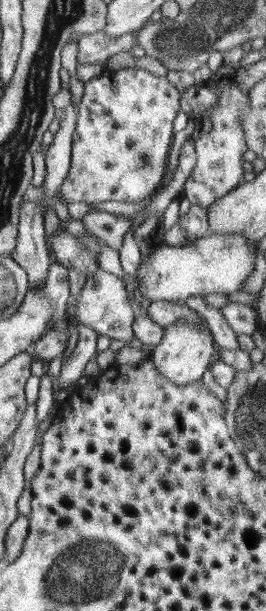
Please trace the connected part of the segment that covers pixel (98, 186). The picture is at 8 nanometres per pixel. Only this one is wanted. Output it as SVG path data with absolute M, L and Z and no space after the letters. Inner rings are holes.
M145 69L105 71L84 83L78 109L78 123L72 137L70 168L60 187L65 203L101 201L145 201L161 185L167 169L167 157L173 141L173 119L179 113L179 91L167 77L155 77Z

